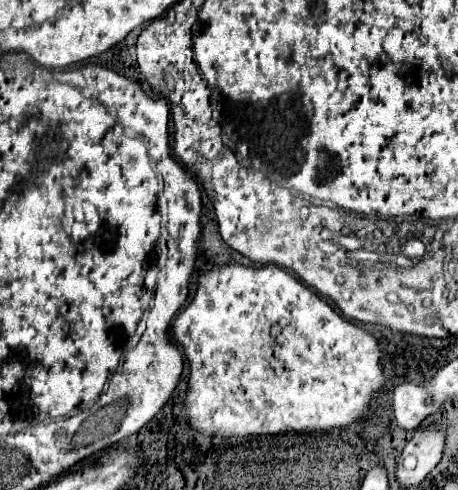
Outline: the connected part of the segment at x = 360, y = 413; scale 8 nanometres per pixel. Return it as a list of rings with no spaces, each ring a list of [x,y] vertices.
[[[272,264],[260,267],[260,269],[252,269],[244,265],[228,265],[228,267],[220,267],[220,269],[200,275],[198,281],[200,285],[198,285],[194,301],[189,303],[174,321],[176,341],[184,347],[186,357],[190,361],[190,369],[192,369],[190,381],[188,381],[188,395],[186,395],[186,415],[188,415],[190,427],[198,429],[204,435],[246,437],[246,435],[268,435],[268,433],[274,435],[280,431],[302,431],[302,433],[304,431],[330,431],[334,427],[348,427],[366,417],[370,399],[384,385],[384,373],[380,367],[382,351],[378,347],[378,341],[368,331],[356,327],[353,323],[348,323],[346,318],[330,307],[324,298],[320,298],[309,287],[302,285],[294,275]]]

